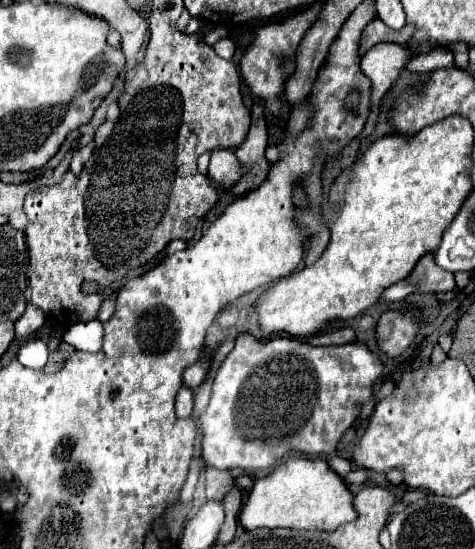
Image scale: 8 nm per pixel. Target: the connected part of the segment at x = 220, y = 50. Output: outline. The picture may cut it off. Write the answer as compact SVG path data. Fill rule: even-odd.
M222 39L222 41L218 41L218 43L214 45L214 51L216 51L220 57L224 57L224 59L232 59L232 55L234 55L234 43L232 43L230 39Z

